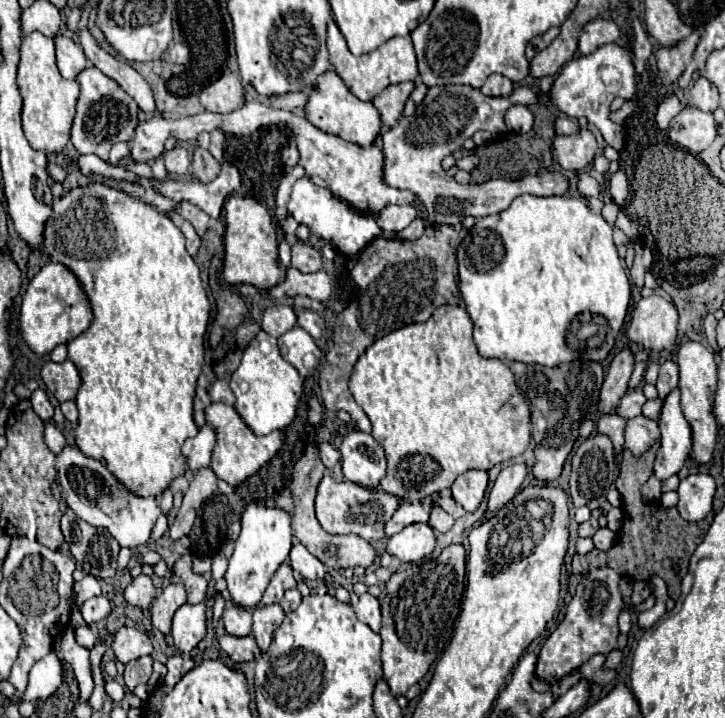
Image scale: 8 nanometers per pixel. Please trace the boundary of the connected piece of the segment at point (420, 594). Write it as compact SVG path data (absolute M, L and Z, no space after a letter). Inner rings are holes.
M463 544L447 546L437 558L425 560L407 570L395 572L381 592L381 662L383 678L389 684L393 696L403 696L409 686L419 682L443 654L451 640L453 624L461 610L461 598L465 590L465 548Z

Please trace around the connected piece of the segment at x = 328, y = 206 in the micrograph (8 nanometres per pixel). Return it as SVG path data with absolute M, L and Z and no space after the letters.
M303 176L293 184L291 200L289 200L289 214L299 224L309 226L309 230L313 234L317 234L319 238L331 242L339 252L347 254L349 258L355 258L365 248L365 244L369 244L371 240L375 240L375 238L379 238L383 234L383 230L377 226L373 216L357 212L355 208L345 204L343 200L335 198L327 188L315 186L309 180L309 176Z

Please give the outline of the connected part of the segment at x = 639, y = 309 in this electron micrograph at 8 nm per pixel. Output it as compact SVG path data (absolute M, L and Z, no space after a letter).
M659 294L641 298L631 314L627 336L645 350L673 348L677 338L677 308Z

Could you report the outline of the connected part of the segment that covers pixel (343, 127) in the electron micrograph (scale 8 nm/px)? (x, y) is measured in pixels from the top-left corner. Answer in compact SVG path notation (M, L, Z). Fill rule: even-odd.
M329 70L323 76L319 76L317 86L311 92L309 102L305 104L305 112L307 112L307 120L319 130L341 136L343 140L363 148L371 146L381 130L381 116L377 108L371 102L363 102L357 96L353 96L349 88L345 86L345 82L335 74L335 70Z

